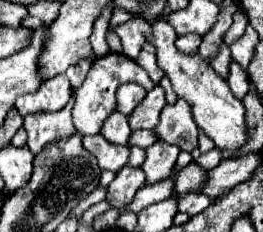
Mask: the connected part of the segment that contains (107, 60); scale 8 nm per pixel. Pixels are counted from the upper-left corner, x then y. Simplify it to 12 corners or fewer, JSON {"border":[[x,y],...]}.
{"border":[[110,52],[76,90],[72,120],[98,134],[128,82],[154,88],[134,60]]}

